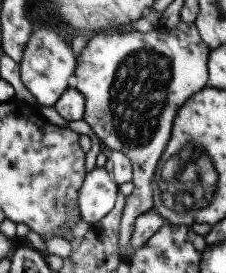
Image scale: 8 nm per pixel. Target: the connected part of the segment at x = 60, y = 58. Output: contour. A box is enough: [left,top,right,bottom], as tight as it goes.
[18,24,76,108]

